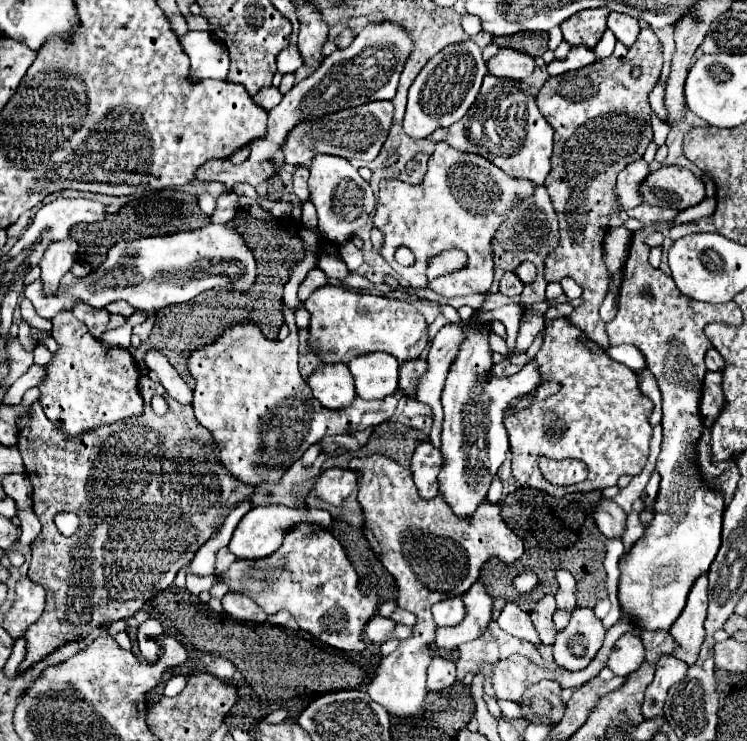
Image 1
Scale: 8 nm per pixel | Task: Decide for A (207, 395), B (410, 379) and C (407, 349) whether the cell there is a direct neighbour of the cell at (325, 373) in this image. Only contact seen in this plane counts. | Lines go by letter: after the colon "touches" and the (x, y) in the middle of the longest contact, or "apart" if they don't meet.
A: touches (320, 401)
B: apart
C: touches (334, 363)

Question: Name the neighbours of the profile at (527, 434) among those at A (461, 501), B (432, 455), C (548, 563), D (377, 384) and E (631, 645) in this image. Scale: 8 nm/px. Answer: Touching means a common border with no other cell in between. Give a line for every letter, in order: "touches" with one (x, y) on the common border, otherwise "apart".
A: touches (506, 412)
B: apart
C: touches (558, 496)
D: apart
E: apart

